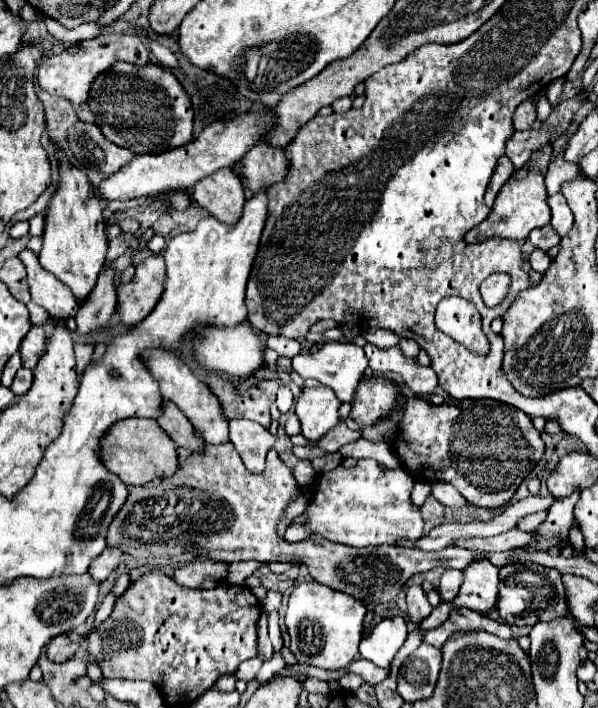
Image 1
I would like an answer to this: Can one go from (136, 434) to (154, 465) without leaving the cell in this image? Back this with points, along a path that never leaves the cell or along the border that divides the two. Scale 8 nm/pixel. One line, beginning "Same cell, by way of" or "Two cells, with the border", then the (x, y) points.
Same cell, by way of (150, 448)

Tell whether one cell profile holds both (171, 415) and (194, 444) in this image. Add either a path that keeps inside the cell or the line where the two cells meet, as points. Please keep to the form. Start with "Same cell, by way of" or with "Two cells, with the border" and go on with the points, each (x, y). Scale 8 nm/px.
Same cell, by way of (182, 428)

